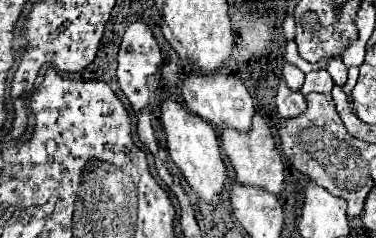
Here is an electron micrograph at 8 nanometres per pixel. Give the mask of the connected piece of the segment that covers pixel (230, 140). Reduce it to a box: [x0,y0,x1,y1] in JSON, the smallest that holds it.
[222,112,284,194]

